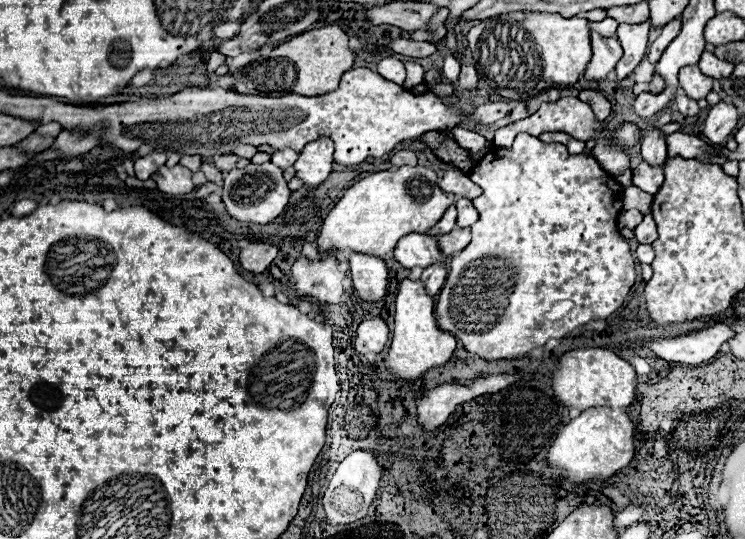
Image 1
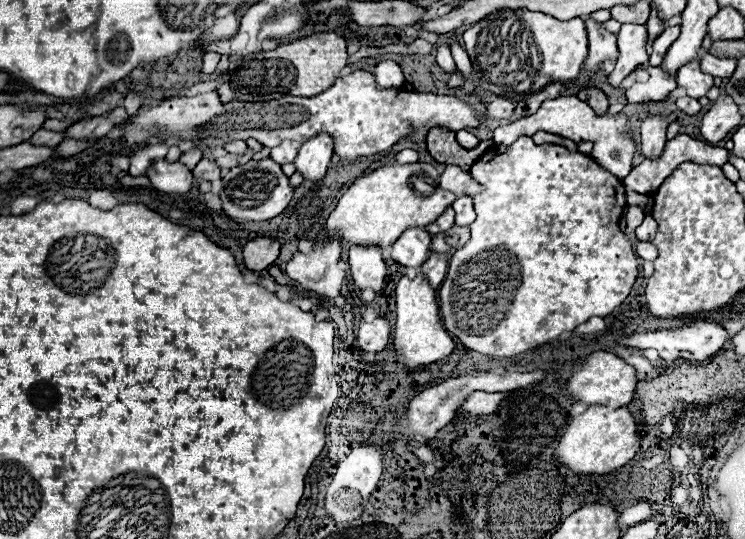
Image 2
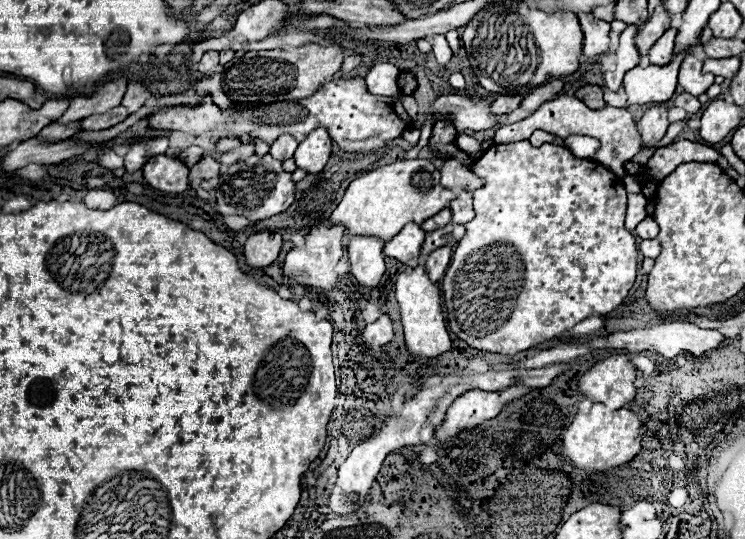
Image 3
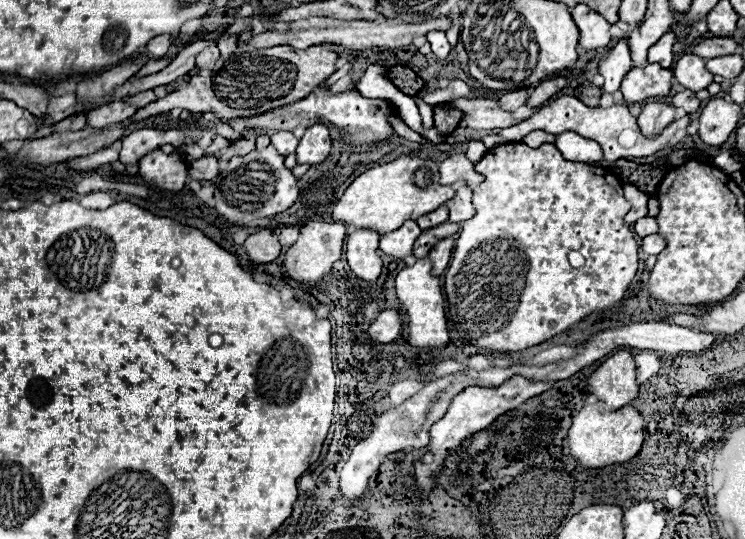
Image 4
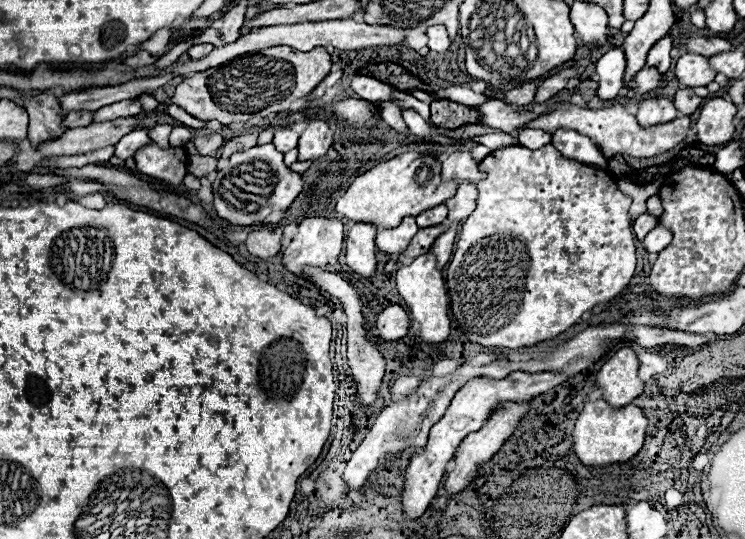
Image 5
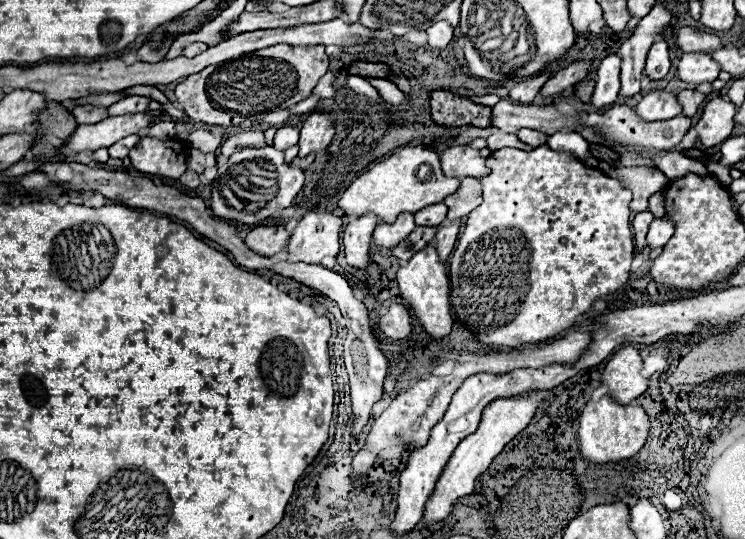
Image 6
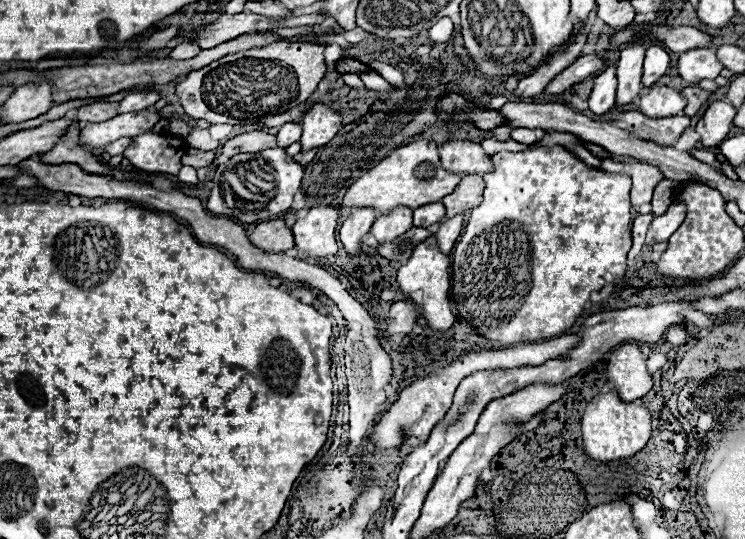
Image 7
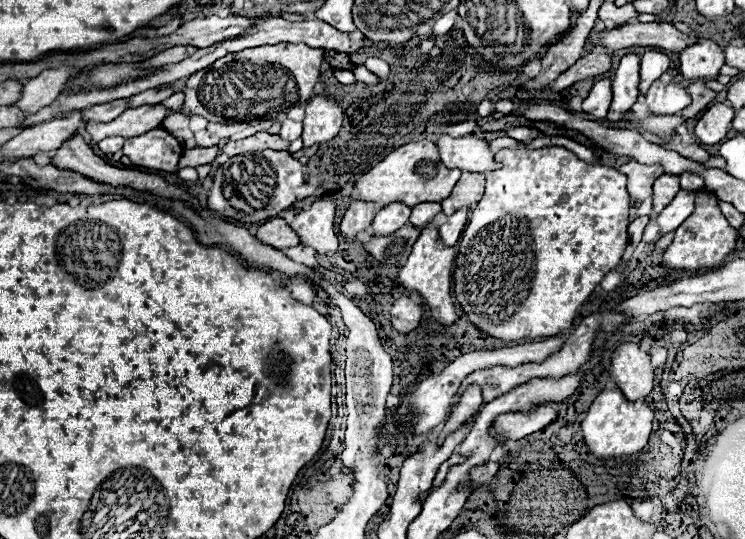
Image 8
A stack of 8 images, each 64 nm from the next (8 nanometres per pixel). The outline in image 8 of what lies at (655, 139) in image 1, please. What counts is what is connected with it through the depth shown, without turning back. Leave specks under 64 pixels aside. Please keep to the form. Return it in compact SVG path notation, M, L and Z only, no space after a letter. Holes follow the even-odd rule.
M656 80L644 96L652 114L678 114L682 112L692 100L684 86L676 82L662 82Z

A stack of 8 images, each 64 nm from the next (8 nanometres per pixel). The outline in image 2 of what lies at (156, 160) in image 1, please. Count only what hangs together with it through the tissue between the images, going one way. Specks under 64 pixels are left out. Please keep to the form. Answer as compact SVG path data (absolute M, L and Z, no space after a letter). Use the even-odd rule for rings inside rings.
M158 142L158 144L150 144L150 146L144 146L142 150L134 152L130 156L128 174L132 174L132 176L144 174L148 164L152 164L152 160L158 160L158 158L166 156L166 150L168 150L168 144L166 142Z

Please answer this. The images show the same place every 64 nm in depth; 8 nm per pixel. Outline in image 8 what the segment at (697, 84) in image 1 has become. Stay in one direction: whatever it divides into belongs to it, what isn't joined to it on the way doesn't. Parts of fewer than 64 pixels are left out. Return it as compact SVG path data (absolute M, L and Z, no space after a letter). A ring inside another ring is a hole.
M700 38L696 44L690 44L680 52L680 72L686 80L716 78L722 64L724 48L708 38Z

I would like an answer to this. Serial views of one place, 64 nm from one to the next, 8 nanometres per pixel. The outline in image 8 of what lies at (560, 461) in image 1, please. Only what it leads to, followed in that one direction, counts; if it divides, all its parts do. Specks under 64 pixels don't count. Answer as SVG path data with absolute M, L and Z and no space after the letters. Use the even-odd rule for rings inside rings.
M618 388L604 390L590 406L584 422L584 442L588 444L590 452L598 458L608 456L624 456L640 452L648 444L648 436L652 430L652 410L642 402L630 402Z

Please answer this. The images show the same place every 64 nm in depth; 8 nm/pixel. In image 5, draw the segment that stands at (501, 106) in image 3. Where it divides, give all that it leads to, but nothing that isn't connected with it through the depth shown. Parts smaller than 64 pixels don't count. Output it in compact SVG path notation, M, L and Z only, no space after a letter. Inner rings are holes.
M530 80L530 82L524 82L512 90L506 92L506 102L510 106L516 106L516 108L524 108L528 106L530 102L534 102L534 96L536 96L536 90L538 90L538 84L540 80Z

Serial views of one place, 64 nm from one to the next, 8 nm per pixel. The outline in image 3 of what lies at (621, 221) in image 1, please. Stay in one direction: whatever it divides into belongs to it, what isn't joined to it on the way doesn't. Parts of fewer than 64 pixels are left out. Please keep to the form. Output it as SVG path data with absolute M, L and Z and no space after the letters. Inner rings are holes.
M628 192L628 212L626 212L626 228L634 230L636 224L640 220L644 220L646 214L646 196L644 194L636 194L636 192Z

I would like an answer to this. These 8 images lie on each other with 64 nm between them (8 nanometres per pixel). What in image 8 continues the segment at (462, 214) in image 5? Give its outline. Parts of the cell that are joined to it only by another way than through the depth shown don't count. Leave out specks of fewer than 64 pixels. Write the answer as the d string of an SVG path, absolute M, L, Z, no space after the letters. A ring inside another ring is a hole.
M464 172L460 176L456 188L452 190L452 194L440 202L442 212L452 216L452 212L456 212L464 206L474 206L482 194L484 194L484 174Z

